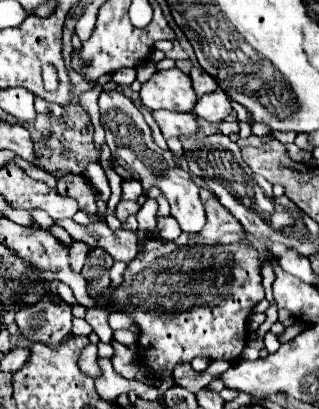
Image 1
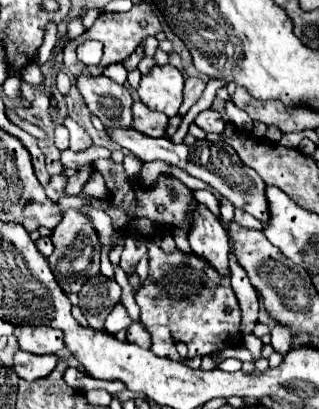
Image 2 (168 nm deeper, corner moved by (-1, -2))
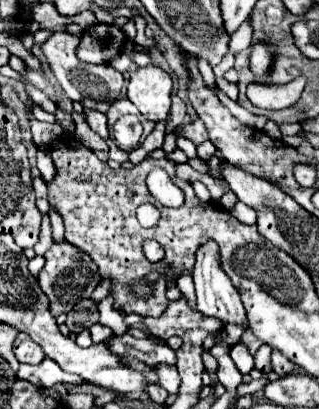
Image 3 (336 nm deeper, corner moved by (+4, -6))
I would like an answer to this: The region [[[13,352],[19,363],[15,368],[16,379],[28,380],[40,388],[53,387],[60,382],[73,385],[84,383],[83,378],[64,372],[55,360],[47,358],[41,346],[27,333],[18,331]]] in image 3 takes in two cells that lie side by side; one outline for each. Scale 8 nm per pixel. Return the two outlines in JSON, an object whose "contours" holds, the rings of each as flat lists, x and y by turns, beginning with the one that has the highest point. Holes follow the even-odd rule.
{"contours":[[[18,331,18,336,16,336,15,343,13,343,13,352,19,364,40,364,46,358,41,346,34,342,29,334,21,331]],[[47,357,40,364,27,365,20,363,16,366,15,371,16,379,28,380,28,382,40,388,53,387,60,382,73,385,84,383,83,378,78,377,77,374,64,372,55,360]]]}

